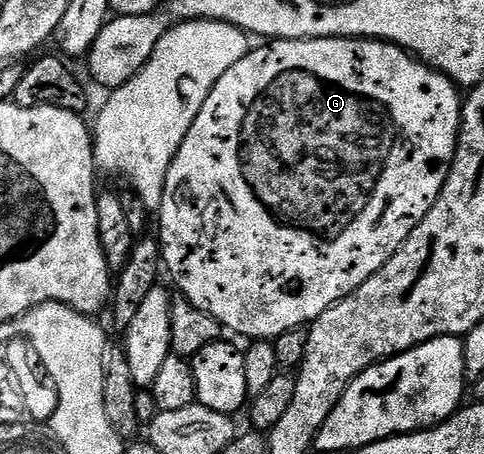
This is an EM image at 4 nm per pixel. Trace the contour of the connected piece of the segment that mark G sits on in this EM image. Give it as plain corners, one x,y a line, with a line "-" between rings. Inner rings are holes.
307,37
297,41
272,39
265,45
268,45
265,49
253,48
242,59
238,59
238,63
234,63
234,67
230,67
226,71
226,75
222,75
222,79
218,79
218,83
214,83
206,103
202,103
202,111
198,111
190,131
186,131
186,139
182,139
182,147
178,147
178,151
170,163
162,203
158,210
158,216
160,216
158,240
162,250
162,265
167,272
168,269
172,272
172,277
176,280
177,287
180,288
177,290
187,301
194,303
194,307
214,315
220,326
227,332
229,329
232,333
241,333
242,336
248,337
247,339
257,341
272,341
278,335
291,329
311,326
312,322
318,320
331,305
337,305
343,297
348,297
358,287
362,287
362,283
366,283
366,279
370,279
370,275
377,273
395,255
398,247
402,247
402,243
406,243
406,239
414,231
414,227
418,227
418,223
422,223
422,219
426,219
430,207
434,207
434,203
446,183
452,160
456,154
456,141
460,138
460,110
462,108
461,90
445,73
440,73
431,65
425,65
419,57
409,53
401,45
393,45
391,41
377,41
367,37

